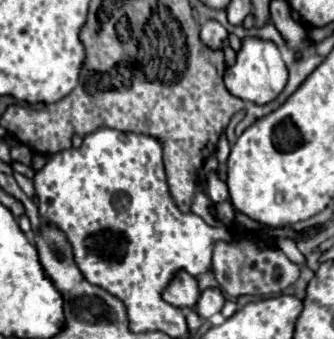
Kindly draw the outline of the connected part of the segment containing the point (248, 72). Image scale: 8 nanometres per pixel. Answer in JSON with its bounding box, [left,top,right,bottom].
[224,37,288,105]

